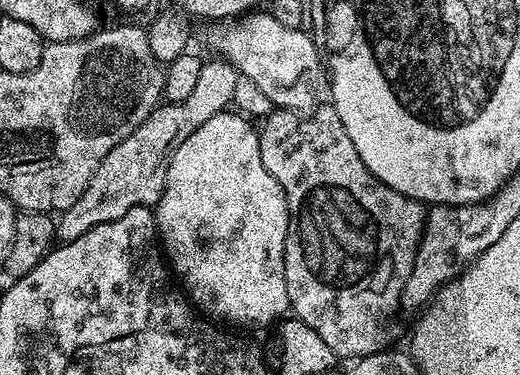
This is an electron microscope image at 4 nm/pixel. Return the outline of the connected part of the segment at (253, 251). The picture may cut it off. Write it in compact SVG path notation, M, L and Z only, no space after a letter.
M224 110L209 118L209 122L201 122L189 138L180 140L167 163L163 193L153 208L162 251L190 303L212 321L239 330L274 325L289 312L285 286L287 199L277 178L273 178L273 174L265 170L265 162L261 162L259 134L256 125L251 124L254 123L238 111Z

